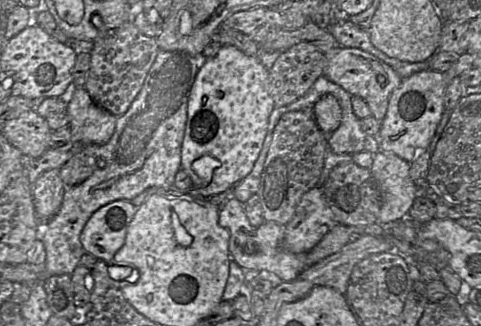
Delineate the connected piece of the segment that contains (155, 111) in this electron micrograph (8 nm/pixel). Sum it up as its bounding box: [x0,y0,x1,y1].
[21,49,200,275]

